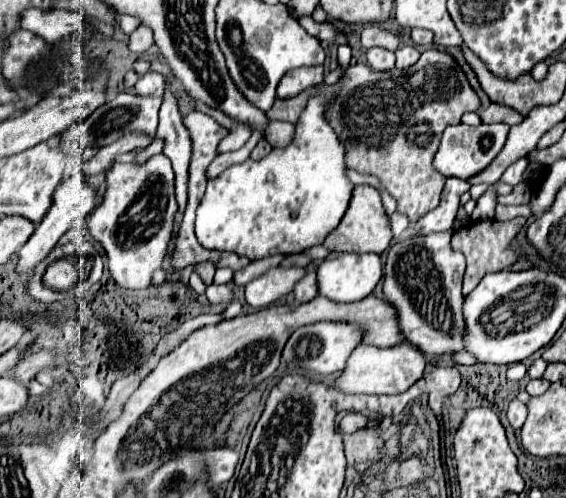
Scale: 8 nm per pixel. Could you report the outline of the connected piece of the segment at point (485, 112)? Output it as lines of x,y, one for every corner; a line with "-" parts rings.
490,103
488,109
482,109
480,117
486,123
508,123
508,125
516,125
524,119
522,113
518,113
516,109
510,109
506,105
494,105
494,103

